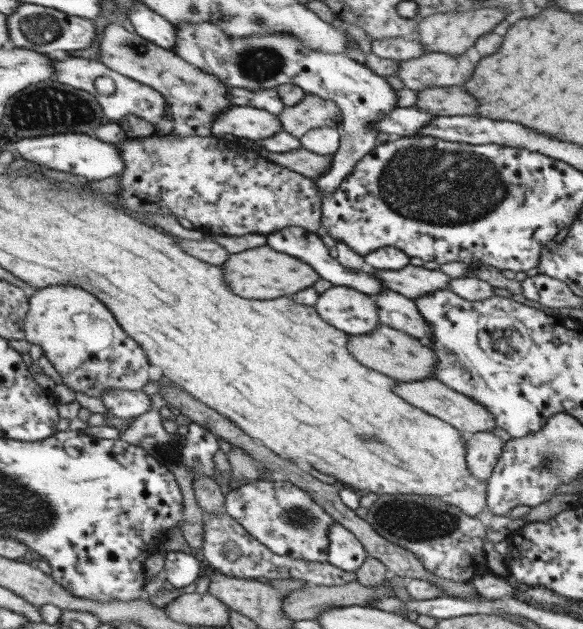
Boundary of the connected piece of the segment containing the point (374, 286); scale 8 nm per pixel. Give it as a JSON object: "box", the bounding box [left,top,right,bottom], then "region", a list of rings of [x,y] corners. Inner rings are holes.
{"box":[267,227,388,297],"region":[[[286,227],[282,231],[271,232],[270,235],[267,235],[267,245],[271,246],[276,252],[283,252],[309,264],[321,278],[328,280],[334,286],[354,288],[372,297],[377,295],[381,290],[388,289],[379,278],[375,278],[373,274],[369,273],[368,268],[354,270],[353,268],[342,266],[337,258],[330,256],[328,253],[329,248],[324,244],[320,234],[310,232],[308,229],[302,227]]]}

